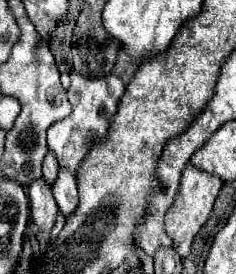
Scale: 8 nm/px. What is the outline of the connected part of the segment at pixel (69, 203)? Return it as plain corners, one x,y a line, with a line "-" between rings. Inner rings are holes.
59,168
57,180
53,182
53,196
57,200
59,210
69,216
75,212
77,206
77,180
71,172
65,172
65,168

